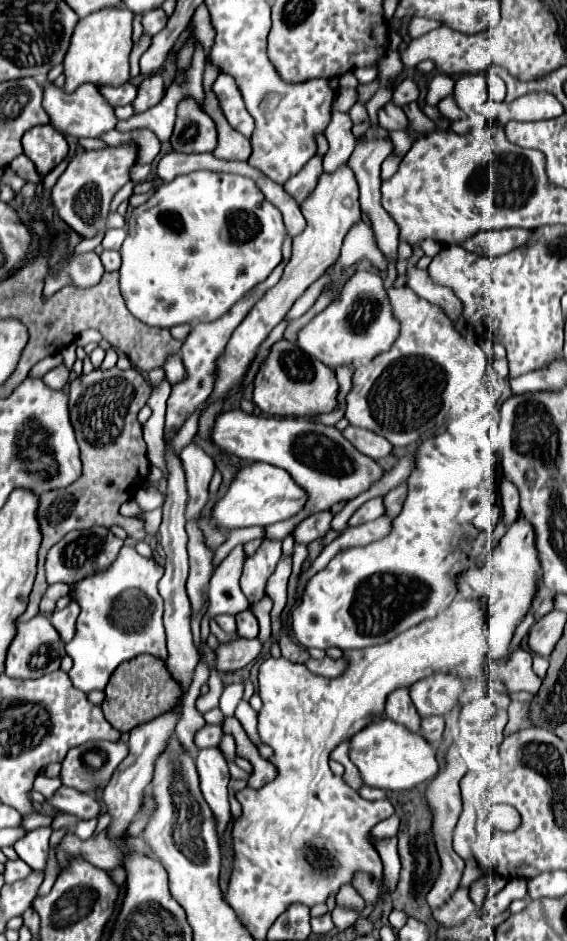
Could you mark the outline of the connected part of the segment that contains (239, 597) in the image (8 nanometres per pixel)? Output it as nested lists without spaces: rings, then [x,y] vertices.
[[[236,546],[216,568],[214,580],[210,582],[208,598],[210,606],[203,615],[200,630],[201,638],[206,641],[210,634],[209,622],[218,614],[238,614],[248,608],[246,596],[240,590],[240,576],[244,568],[244,550]]]

